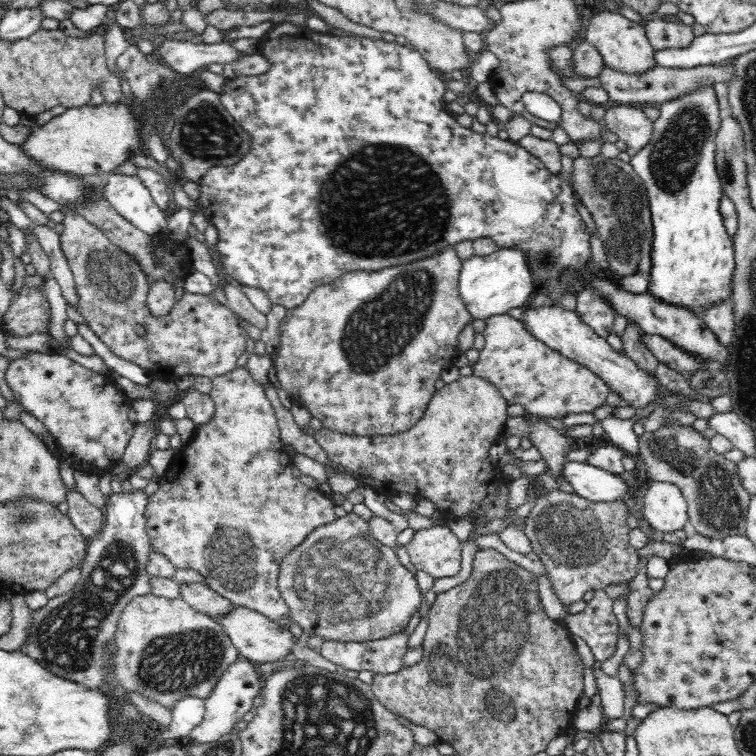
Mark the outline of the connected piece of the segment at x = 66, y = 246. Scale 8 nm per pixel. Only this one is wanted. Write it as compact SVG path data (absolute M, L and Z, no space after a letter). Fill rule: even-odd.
M74 211L65 212L60 248L74 275L77 310L116 356L138 364L154 379L175 380L186 374L212 379L237 367L238 358L246 350L248 332L234 311L218 303L214 294L184 291L170 314L156 318L147 305L149 281L137 260L114 246L99 228ZM142 325L148 329L146 338L137 335Z

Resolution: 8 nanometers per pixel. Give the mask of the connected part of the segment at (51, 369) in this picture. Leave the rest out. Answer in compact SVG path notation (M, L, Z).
M28 351L25 356L11 361L5 379L20 405L50 431L62 452L70 454L74 461L90 468L113 468L124 456L135 429L135 424L128 419L131 400L116 389L109 376L94 372L66 355Z

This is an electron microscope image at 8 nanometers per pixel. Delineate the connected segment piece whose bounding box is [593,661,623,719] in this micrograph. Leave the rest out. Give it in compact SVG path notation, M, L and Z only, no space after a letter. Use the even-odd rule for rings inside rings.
M596 661L594 664L594 676L599 688L601 700L599 704L607 718L615 719L622 715L623 701L620 697L622 685L618 676L611 677L601 670L601 662Z

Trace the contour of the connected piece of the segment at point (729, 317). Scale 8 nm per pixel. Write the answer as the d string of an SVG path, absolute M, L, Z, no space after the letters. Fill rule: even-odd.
M724 300L700 314L701 320L715 334L719 343L726 347L731 343L735 333L736 323L732 312L732 302Z

